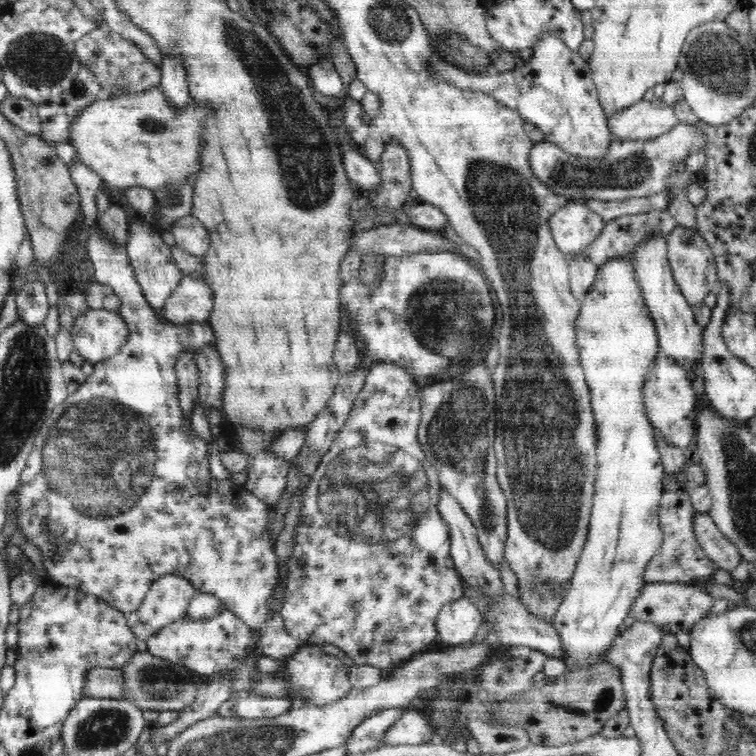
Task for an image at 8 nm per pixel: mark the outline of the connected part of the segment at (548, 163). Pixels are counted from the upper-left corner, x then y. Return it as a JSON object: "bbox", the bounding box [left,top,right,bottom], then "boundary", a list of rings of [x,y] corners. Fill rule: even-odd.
{"bbox":[529,122,706,202],"boundary":[[[678,122],[670,132],[652,140],[619,140],[612,136],[608,154],[602,162],[586,160],[564,152],[551,142],[533,143],[529,163],[535,177],[542,181],[554,194],[582,200],[612,202],[627,198],[644,198],[665,190],[669,174],[678,165],[685,165],[690,152],[702,151],[706,144],[705,134],[698,124]]]}

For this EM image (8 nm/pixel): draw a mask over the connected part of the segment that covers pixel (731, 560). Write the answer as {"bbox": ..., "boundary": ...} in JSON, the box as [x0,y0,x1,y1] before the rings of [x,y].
{"bbox":[694,512,742,570],"boundary":[[[694,512],[694,514],[694,533],[706,556],[719,568],[734,570],[742,562],[738,547],[716,527],[708,513]]]}

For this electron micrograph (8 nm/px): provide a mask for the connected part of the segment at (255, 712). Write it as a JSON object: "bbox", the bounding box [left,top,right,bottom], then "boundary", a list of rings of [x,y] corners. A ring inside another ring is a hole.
{"bbox":[216,694,294,719],"boundary":[[[256,694],[237,695],[220,704],[216,710],[223,717],[238,717],[241,719],[274,718],[292,710],[294,704],[288,697],[272,698]]]}

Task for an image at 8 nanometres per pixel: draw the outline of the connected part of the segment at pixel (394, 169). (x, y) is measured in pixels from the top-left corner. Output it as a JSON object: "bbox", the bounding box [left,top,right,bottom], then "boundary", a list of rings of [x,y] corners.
{"bbox":[368,139,412,212],"boundary":[[[385,139],[385,147],[380,157],[381,169],[381,188],[379,194],[372,196],[368,204],[377,206],[377,208],[385,208],[383,212],[392,212],[392,210],[402,210],[410,198],[410,190],[412,190],[412,179],[410,179],[410,155],[408,151],[396,140]]]}

